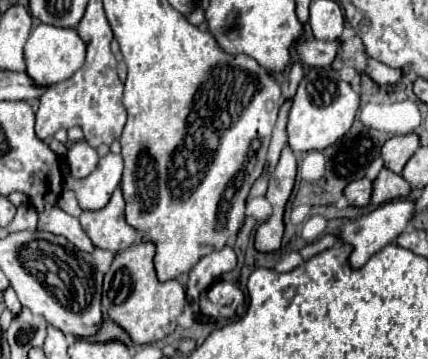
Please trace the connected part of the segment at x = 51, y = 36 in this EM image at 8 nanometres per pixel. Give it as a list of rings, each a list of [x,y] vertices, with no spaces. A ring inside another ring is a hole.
[[[37,25],[27,43],[25,43],[25,61],[27,61],[27,75],[37,85],[55,85],[67,81],[85,61],[87,43],[79,37],[75,27],[55,27],[55,25]]]

